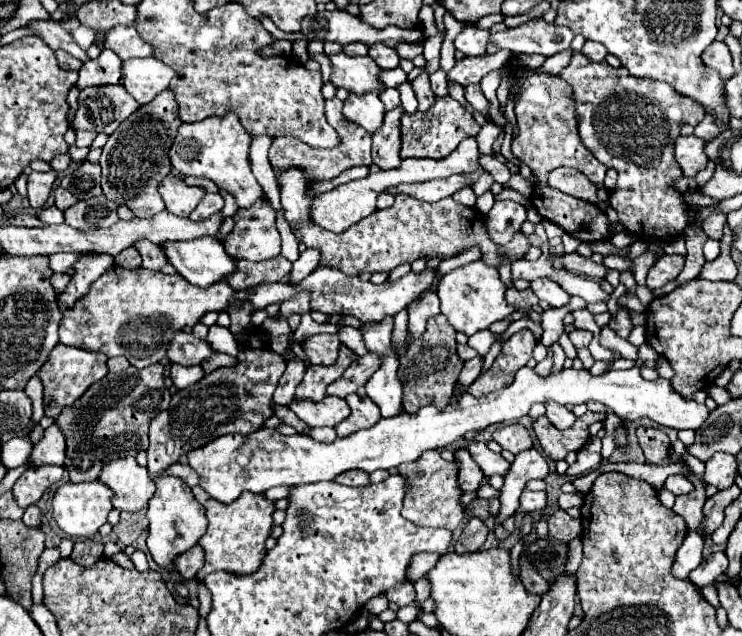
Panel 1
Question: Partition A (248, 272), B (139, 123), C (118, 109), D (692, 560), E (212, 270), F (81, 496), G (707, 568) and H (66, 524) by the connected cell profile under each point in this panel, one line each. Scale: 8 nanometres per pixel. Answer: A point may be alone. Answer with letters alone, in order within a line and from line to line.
A
B
C
D
E
F H
G

